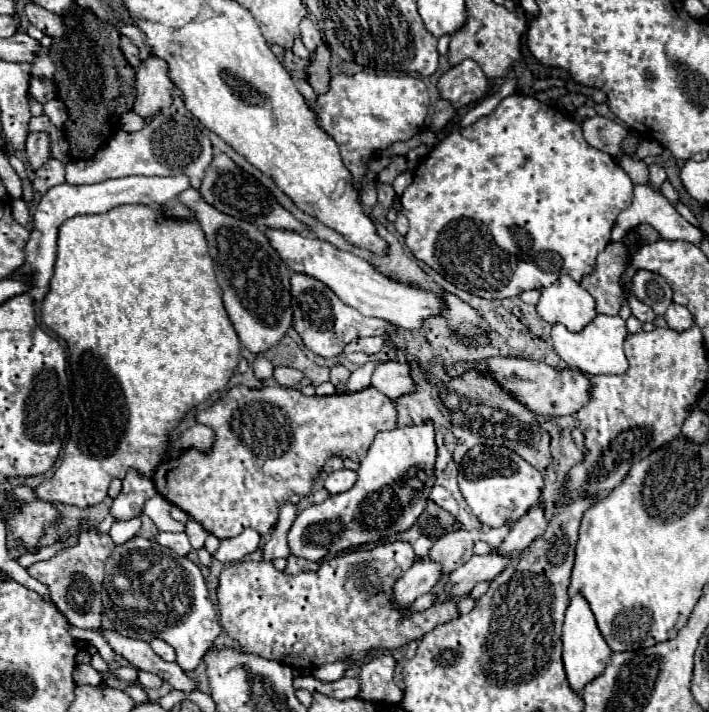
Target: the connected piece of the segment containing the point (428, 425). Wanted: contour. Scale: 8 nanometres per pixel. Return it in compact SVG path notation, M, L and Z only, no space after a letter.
M425 420L419 426L397 426L379 432L367 456L361 460L355 486L297 514L287 534L291 556L319 562L329 552L377 542L411 528L425 510L429 492L435 484L435 460L437 444L433 422Z

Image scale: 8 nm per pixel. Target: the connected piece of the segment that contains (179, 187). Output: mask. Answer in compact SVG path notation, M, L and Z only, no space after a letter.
M185 174L179 176L127 176L127 178L117 178L117 180L105 180L99 184L85 184L85 186L71 186L71 184L59 184L53 186L49 192L43 194L39 200L33 220L31 220L31 236L29 242L25 244L25 262L17 272L11 274L13 280L21 282L21 270L29 274L29 282L33 282L33 290L29 294L35 300L43 300L49 282L53 276L53 266L55 266L55 252L57 252L57 230L59 226L77 214L103 214L115 206L121 204L147 204L147 206L165 206L173 198L177 198L183 190L189 188L189 178Z

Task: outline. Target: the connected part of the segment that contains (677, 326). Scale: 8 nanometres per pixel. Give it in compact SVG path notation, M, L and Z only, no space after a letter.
M671 304L665 312L665 320L667 320L667 326L671 330L677 330L677 332L683 332L687 328L693 326L693 316L691 312L685 308L685 306L679 306L679 304Z

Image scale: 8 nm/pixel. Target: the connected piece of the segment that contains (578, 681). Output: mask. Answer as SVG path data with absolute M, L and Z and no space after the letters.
M575 594L567 606L565 622L563 622L563 664L565 664L565 672L567 672L567 680L571 688L581 694L585 684L589 684L595 676L599 676L605 670L611 654L613 652L609 650L609 644L599 632L599 626L593 618L589 602L585 602L583 594Z

